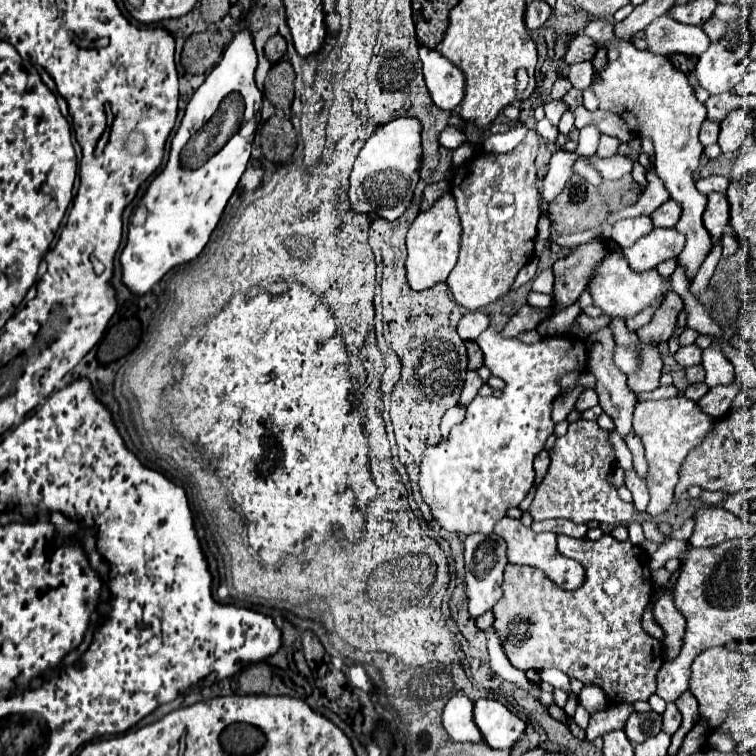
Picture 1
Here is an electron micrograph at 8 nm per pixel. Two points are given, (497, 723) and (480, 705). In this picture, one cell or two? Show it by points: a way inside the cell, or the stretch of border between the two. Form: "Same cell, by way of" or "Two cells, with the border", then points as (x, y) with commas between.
Same cell, by way of (484, 718)

